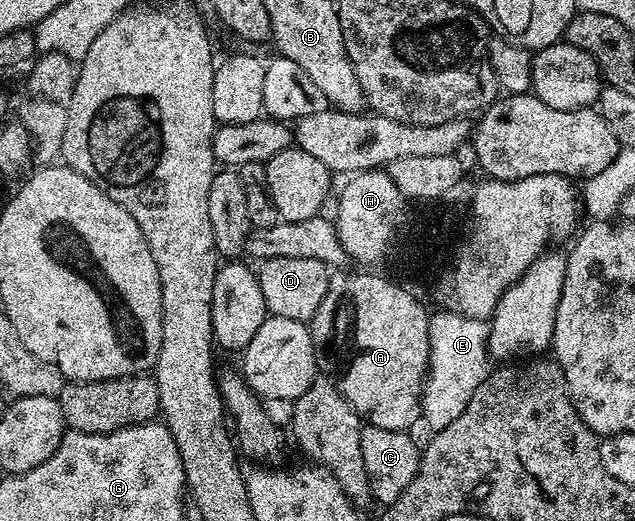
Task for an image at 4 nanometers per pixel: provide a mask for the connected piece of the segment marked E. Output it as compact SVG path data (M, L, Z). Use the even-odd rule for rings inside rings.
M451 309L440 311L429 318L430 353L422 396L422 419L432 426L433 432L450 425L450 421L454 421L454 417L466 409L466 401L474 397L474 389L486 381L490 370L488 328L489 324L485 320L457 315Z

